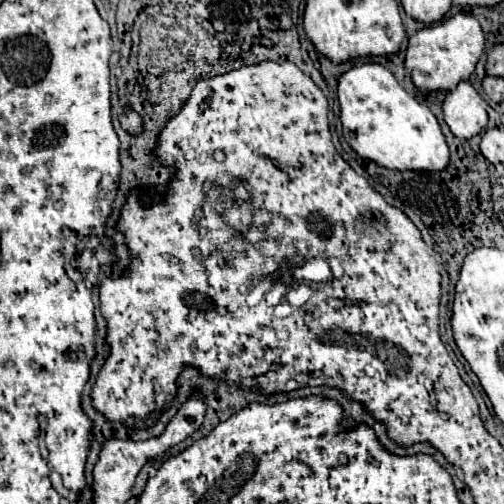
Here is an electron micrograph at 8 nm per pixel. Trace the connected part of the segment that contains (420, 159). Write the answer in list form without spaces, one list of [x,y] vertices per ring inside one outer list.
[[[358,64],[350,68],[338,80],[338,100],[340,100],[340,120],[344,126],[344,138],[356,150],[360,158],[372,160],[378,166],[392,168],[392,170],[424,170],[424,172],[442,172],[450,162],[450,150],[440,130],[436,116],[430,112],[428,106],[422,106],[414,100],[388,72],[382,64]]]

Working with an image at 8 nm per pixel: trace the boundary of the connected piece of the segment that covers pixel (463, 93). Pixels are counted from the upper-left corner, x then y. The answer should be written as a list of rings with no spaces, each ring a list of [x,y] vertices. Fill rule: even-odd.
[[[460,82],[456,90],[448,92],[442,104],[444,122],[458,138],[472,138],[488,124],[486,100],[474,90],[472,84]]]

